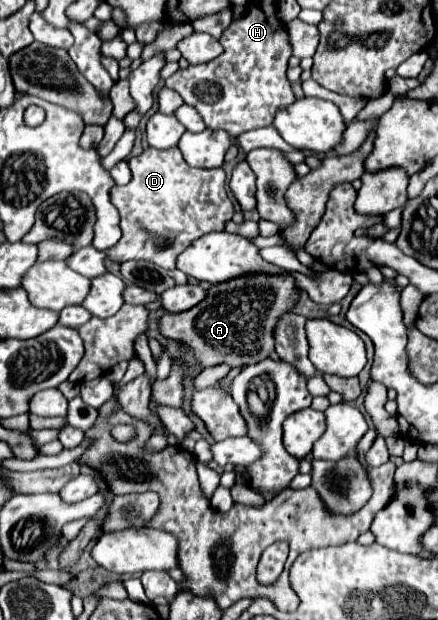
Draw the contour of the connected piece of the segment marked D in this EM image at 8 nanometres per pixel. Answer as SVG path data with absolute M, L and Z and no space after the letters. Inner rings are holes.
M149 147L141 155L131 157L129 167L133 179L125 187L111 189L111 203L121 215L123 237L105 251L109 261L153 261L163 269L175 269L175 259L185 247L205 233L223 231L225 221L233 217L223 169L187 167L177 147Z

